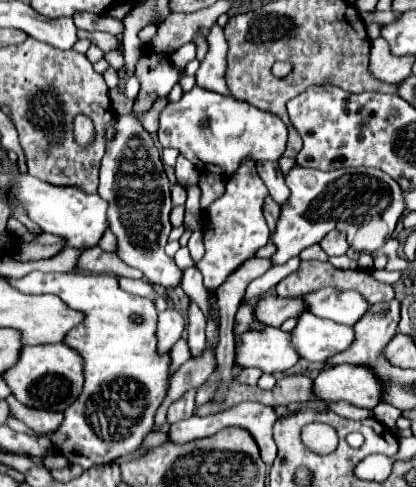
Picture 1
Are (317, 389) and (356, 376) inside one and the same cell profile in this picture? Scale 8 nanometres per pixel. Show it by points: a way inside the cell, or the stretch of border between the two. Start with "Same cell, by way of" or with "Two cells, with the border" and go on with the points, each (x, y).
Same cell, by way of (336, 386)

